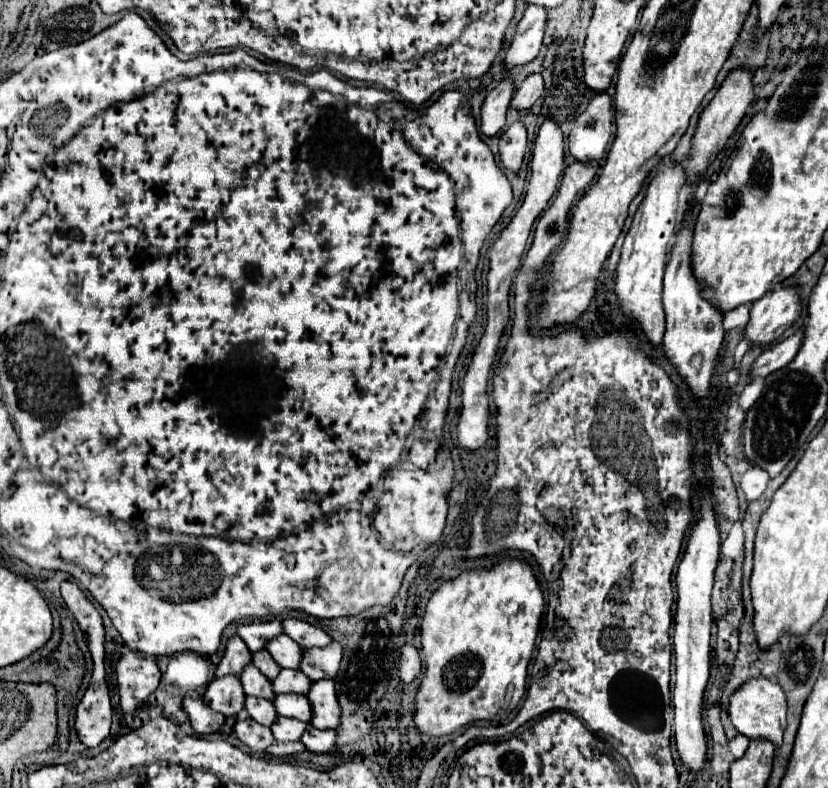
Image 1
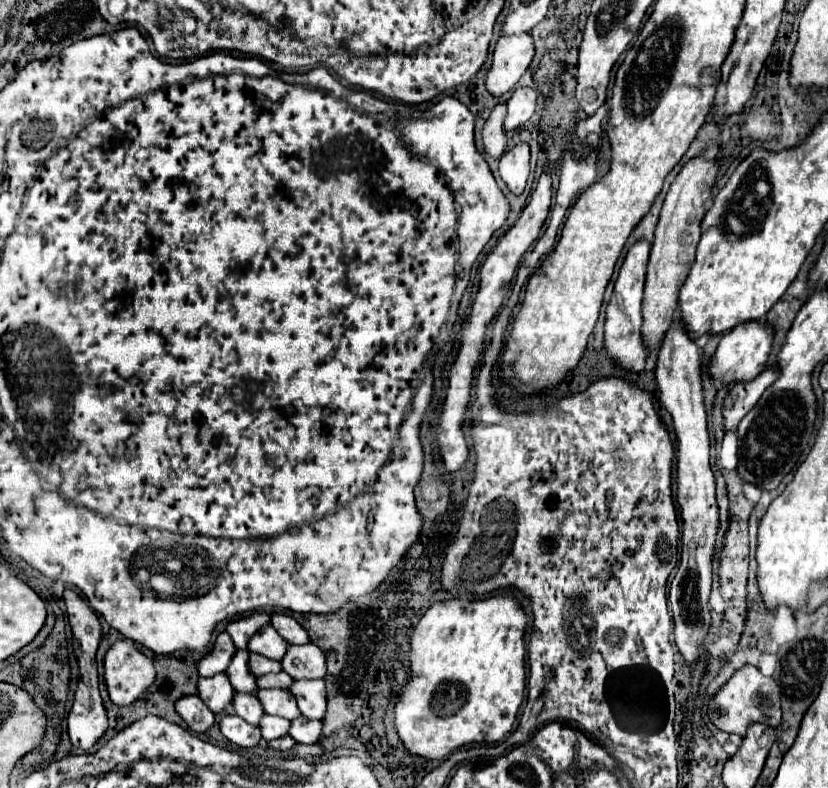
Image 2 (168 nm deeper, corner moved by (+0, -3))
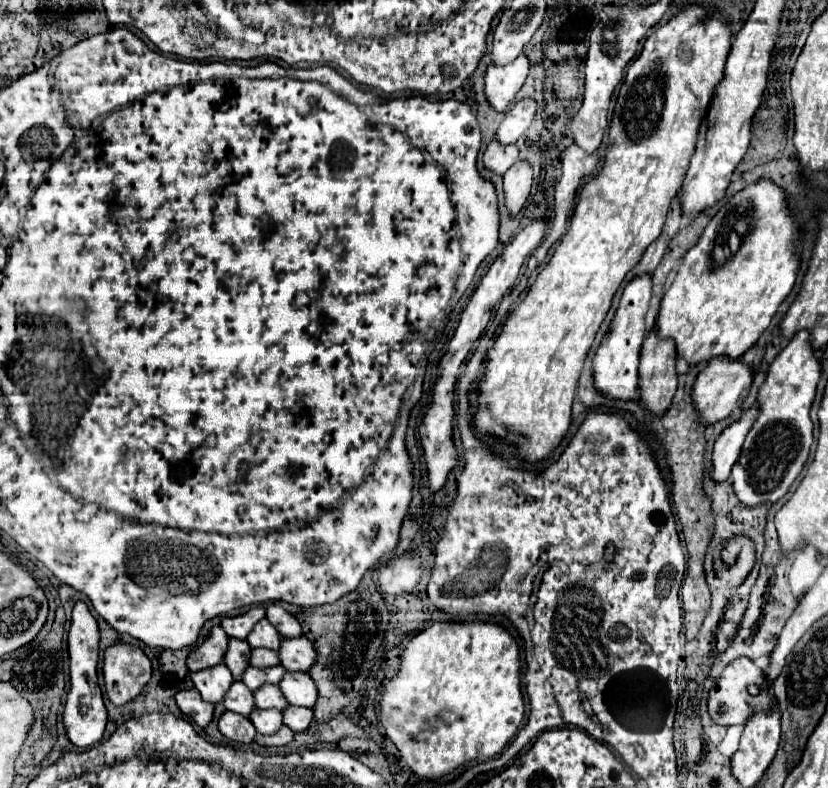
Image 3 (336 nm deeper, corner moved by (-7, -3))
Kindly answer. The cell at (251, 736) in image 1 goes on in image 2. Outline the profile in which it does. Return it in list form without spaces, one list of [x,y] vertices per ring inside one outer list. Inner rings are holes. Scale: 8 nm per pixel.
[[[224,716],[220,720],[220,732],[234,744],[244,746],[244,748],[252,748],[260,742],[260,730],[256,726],[250,726],[248,722],[242,722],[242,718],[238,716]]]

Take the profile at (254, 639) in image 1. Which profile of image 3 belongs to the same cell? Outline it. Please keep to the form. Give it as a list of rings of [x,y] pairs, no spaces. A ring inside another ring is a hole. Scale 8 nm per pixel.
[[[251,608],[249,612],[245,614],[239,614],[239,616],[231,616],[231,618],[223,618],[221,622],[221,628],[233,636],[233,638],[239,638],[239,640],[245,640],[249,636],[249,632],[253,630],[253,626],[265,618],[265,608]]]

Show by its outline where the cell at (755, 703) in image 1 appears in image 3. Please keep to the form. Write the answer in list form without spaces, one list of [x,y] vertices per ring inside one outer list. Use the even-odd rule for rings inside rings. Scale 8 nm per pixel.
[[[737,658],[733,660],[723,674],[717,678],[715,686],[709,692],[709,716],[713,718],[715,724],[721,726],[733,726],[733,724],[745,724],[751,714],[755,712],[771,712],[777,710],[777,700],[771,696],[771,686],[765,678],[765,672],[757,668],[749,658]],[[755,684],[759,686],[759,694],[749,694],[749,686]]]

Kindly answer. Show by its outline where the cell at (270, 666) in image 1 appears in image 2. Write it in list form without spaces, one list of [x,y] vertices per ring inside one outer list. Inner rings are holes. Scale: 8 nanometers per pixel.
[[[250,652],[248,666],[250,666],[250,672],[252,672],[254,676],[262,676],[262,674],[268,674],[268,672],[280,672],[280,670],[282,670],[280,662],[270,660],[270,658],[266,658],[266,656],[260,656],[260,654],[254,654],[254,652]]]

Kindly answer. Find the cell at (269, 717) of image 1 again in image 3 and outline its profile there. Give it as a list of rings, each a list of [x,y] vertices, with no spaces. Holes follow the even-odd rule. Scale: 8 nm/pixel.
[[[233,682],[231,688],[229,688],[229,692],[225,694],[223,704],[231,712],[237,712],[241,716],[249,716],[253,712],[253,708],[255,708],[253,692],[243,682]]]

